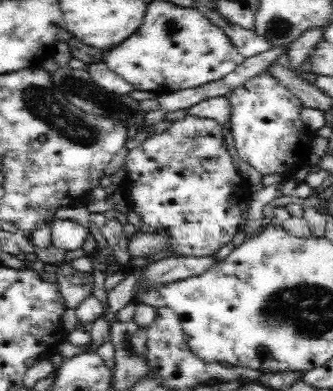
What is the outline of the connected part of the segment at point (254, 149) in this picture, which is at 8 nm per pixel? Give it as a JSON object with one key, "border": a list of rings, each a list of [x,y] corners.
{"border":[[[261,72],[243,86],[239,86],[237,90],[233,90],[231,94],[227,94],[227,97],[231,101],[231,133],[234,134],[235,146],[241,160],[255,168],[263,177],[267,175],[287,177],[297,168],[307,165],[307,157],[311,154],[311,142],[315,140],[316,135],[301,122],[299,109],[303,104],[293,92],[277,84],[272,76]]]}

